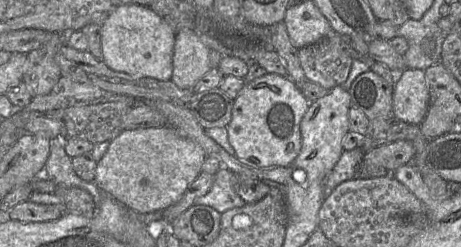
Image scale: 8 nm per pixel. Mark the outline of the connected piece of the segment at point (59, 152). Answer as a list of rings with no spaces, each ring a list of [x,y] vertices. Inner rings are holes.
[[[63,136],[50,139],[50,154],[44,167],[44,174],[56,185],[86,190],[92,195],[97,207],[106,193],[100,190],[94,181],[84,181],[75,173],[72,158],[65,152],[67,140]]]

